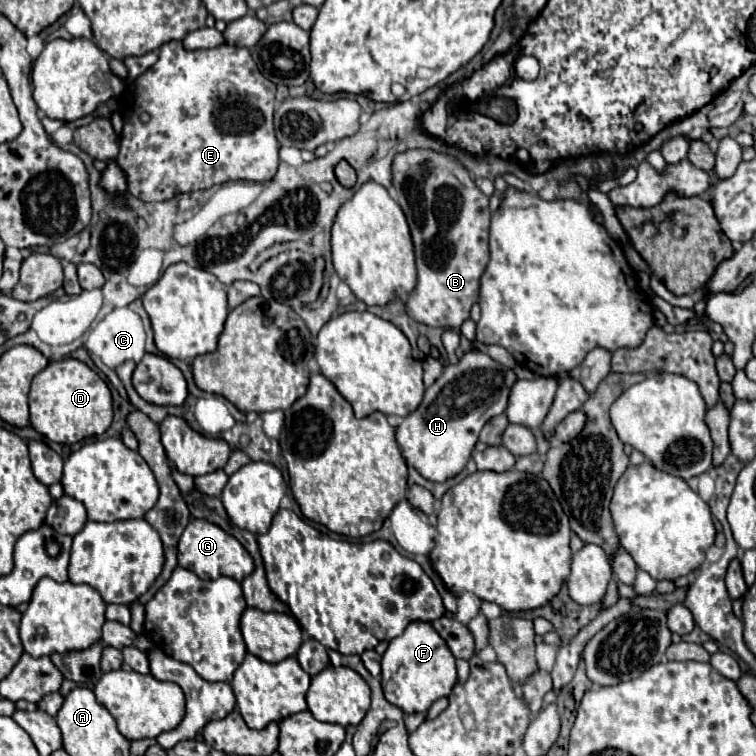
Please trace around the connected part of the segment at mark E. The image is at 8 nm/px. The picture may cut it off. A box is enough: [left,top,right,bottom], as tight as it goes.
[116,41,278,201]

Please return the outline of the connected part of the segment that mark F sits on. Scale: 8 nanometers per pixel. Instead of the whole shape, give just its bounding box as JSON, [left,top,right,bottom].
[382,623,456,715]

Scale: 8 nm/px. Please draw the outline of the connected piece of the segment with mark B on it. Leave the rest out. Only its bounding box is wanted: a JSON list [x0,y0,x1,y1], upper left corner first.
[394,149,490,329]

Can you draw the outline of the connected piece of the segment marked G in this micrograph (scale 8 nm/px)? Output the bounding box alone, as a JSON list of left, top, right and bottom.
[178,519,254,583]

